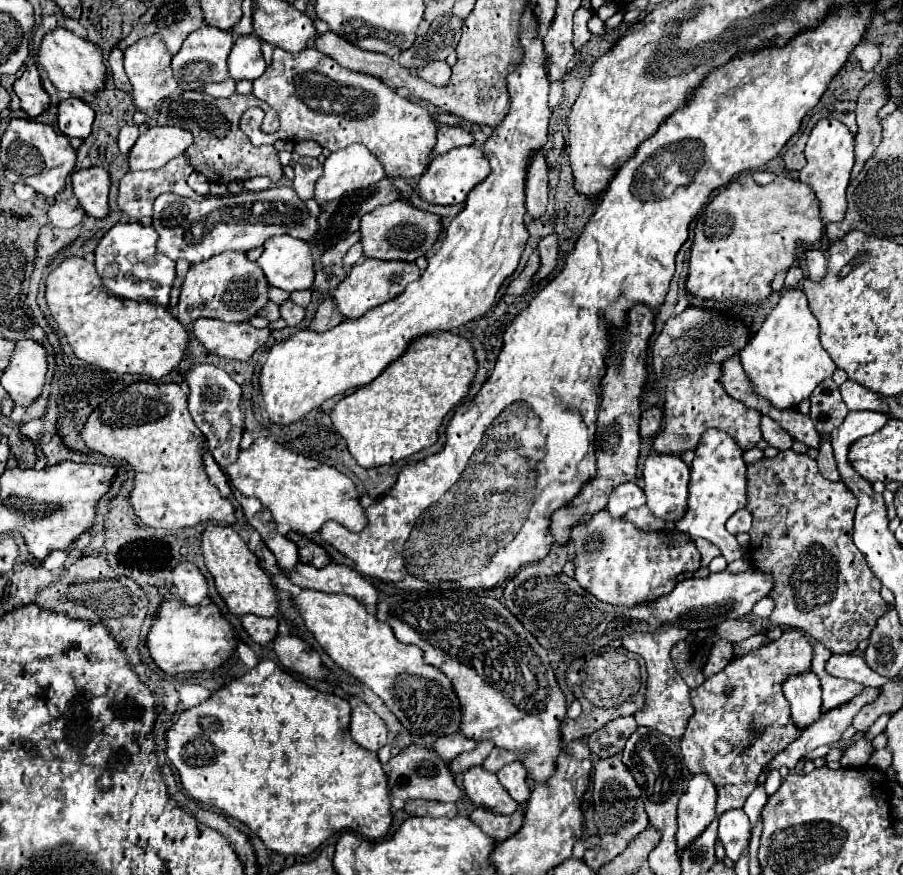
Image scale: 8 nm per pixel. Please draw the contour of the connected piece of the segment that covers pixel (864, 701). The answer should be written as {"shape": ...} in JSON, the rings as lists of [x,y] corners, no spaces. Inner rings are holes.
{"shape":[[[855,696],[855,700],[851,700],[851,704],[845,704],[843,708],[835,708],[835,712],[823,712],[823,716],[811,724],[811,728],[805,728],[803,734],[793,740],[783,752],[779,752],[771,762],[769,768],[795,768],[795,764],[799,762],[799,758],[803,758],[805,754],[809,754],[811,750],[825,746],[825,744],[835,744],[839,742],[841,734],[851,726],[855,714],[875,702],[877,696]]]}

